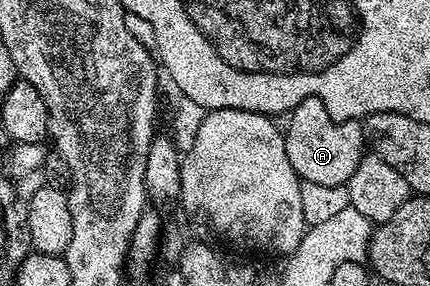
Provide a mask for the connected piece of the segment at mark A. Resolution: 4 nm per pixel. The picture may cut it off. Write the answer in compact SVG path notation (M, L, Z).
M309 96L288 113L289 129L284 129L287 158L295 166L298 176L306 185L318 184L321 188L337 188L348 185L355 166L359 166L367 152L365 129L360 119L336 120L327 114L327 106L318 96Z

